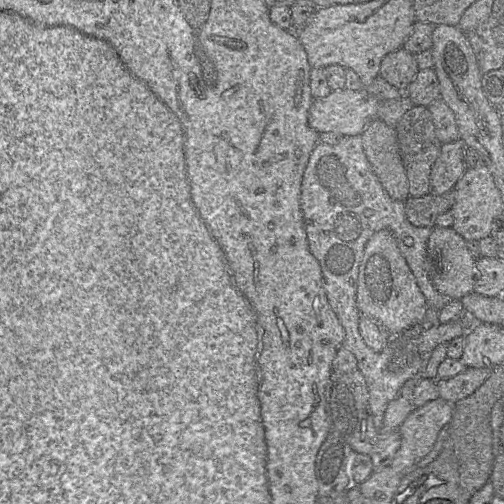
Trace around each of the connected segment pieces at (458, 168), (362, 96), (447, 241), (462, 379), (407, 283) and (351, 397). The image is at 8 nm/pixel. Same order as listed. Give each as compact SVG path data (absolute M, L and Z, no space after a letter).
M460 138L441 145L430 173L429 194L442 195L453 190L466 170L463 162L464 148Z
M344 88L314 99L308 113L308 124L318 133L333 132L342 136L357 136L361 135L367 125L375 119L380 119L395 129L403 114L413 106L404 92L400 98L380 100L367 93L365 89L352 91Z
M433 227L427 241L428 255L431 253L435 258L436 269L431 272L431 282L434 288L449 300L460 300L464 296L473 292L475 282L475 261L469 252L466 240L459 235L452 227Z
M466 367L465 370L451 378L436 379L439 398L455 405L471 395L487 379L491 369Z
M387 229L375 232L367 241L359 267L356 304L361 315L366 316L391 336L420 325L429 308L415 277L402 257L396 240Z
M359 369L347 374L331 373L326 389L326 410L330 437L348 444L356 453L370 456L379 440L379 431L373 423L367 384Z

